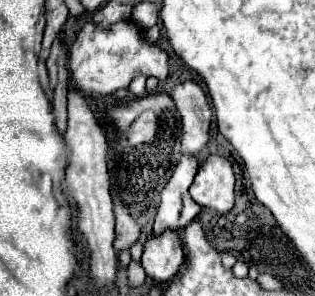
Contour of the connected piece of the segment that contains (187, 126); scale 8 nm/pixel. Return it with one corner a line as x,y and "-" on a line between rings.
184,81
170,93
182,117
182,153
200,153
208,143
212,109
204,89
196,81

